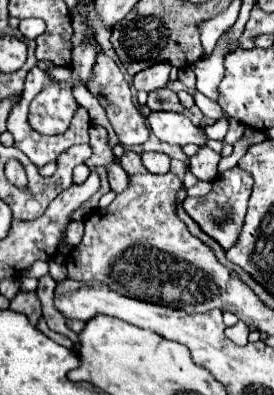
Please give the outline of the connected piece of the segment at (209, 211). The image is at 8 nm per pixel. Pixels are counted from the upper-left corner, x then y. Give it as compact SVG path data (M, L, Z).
M233 166L213 182L209 194L201 198L187 198L183 206L187 214L197 222L197 226L215 242L219 242L219 246L227 252L227 248L231 248L231 244L235 244L235 240L239 238L239 228L243 226L243 216L247 212L247 200L251 196L251 188L253 188L251 176L247 176L247 172L243 172L239 166Z

